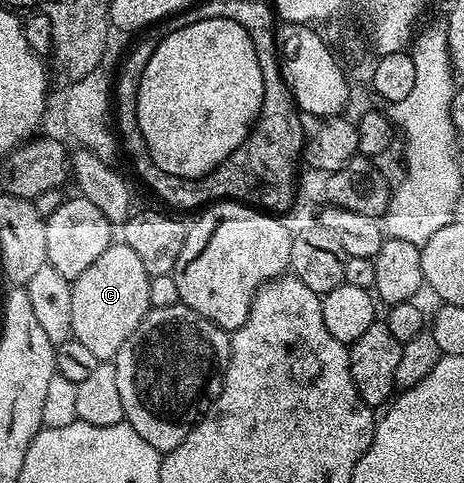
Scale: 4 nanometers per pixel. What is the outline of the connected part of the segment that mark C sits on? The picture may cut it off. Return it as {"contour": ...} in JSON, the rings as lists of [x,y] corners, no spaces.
{"contour":[[[113,244],[72,282],[74,301],[70,303],[72,337],[86,347],[98,360],[107,362],[115,359],[116,353],[126,344],[126,340],[138,328],[138,324],[148,315],[150,284],[142,260],[134,253],[134,248],[123,244]]]}

